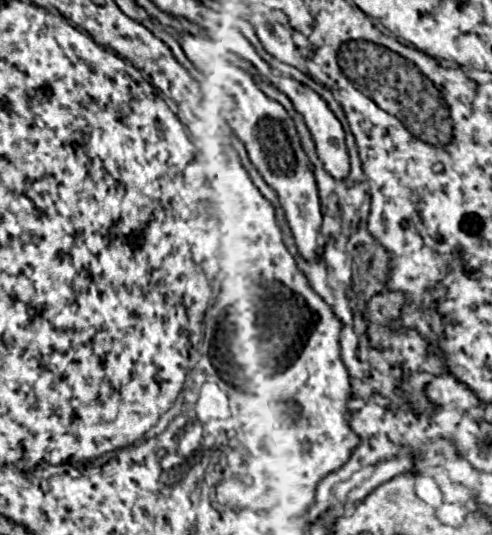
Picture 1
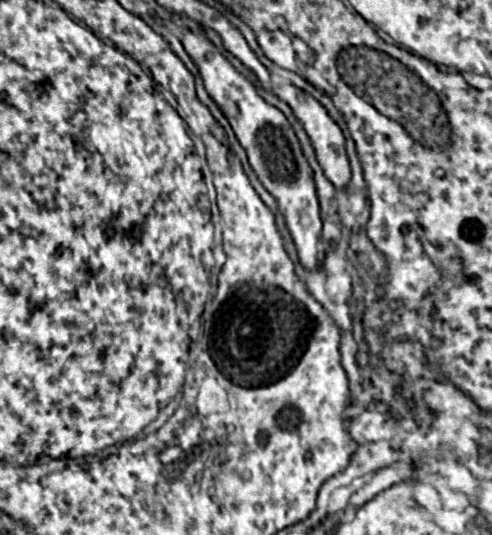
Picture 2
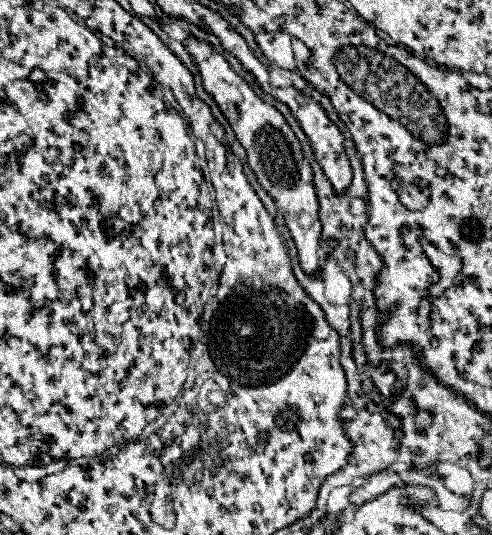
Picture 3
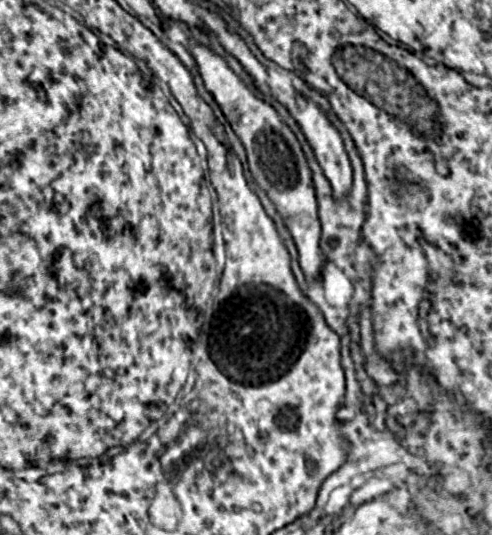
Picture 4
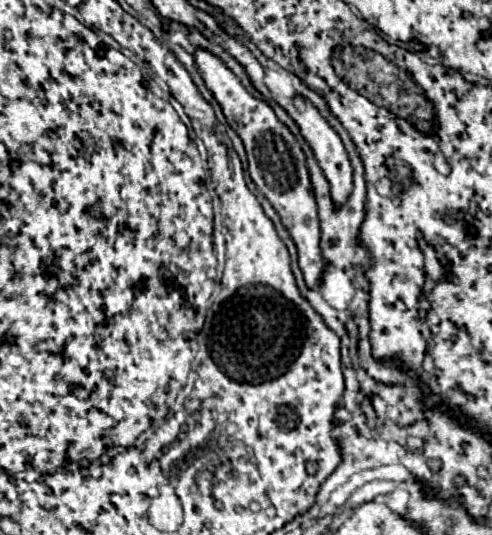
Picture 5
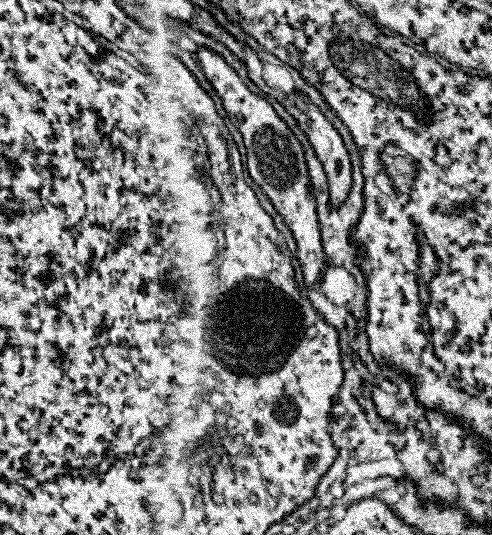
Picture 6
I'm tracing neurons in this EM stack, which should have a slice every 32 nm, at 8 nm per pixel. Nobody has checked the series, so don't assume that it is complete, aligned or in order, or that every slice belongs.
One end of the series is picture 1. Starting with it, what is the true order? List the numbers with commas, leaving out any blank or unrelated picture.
1, 2, 3, 4, 5, 6

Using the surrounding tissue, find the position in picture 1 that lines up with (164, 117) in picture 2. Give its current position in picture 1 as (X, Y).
(165, 123)

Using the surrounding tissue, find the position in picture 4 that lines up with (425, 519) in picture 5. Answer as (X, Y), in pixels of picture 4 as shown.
(425, 519)

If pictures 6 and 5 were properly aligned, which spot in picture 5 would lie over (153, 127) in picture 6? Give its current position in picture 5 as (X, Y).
(151, 121)

